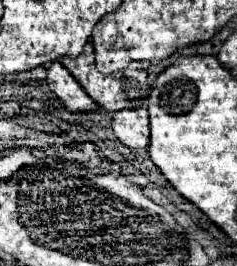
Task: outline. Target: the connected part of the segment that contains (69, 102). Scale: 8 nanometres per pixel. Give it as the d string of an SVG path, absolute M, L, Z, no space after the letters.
M54 60L54 64L50 64L48 68L48 86L50 90L64 102L64 106L68 110L96 110L98 104L94 104L94 100L90 100L90 96L86 96L84 88L78 84L78 80L74 80L70 76L70 72L66 72L66 68Z

